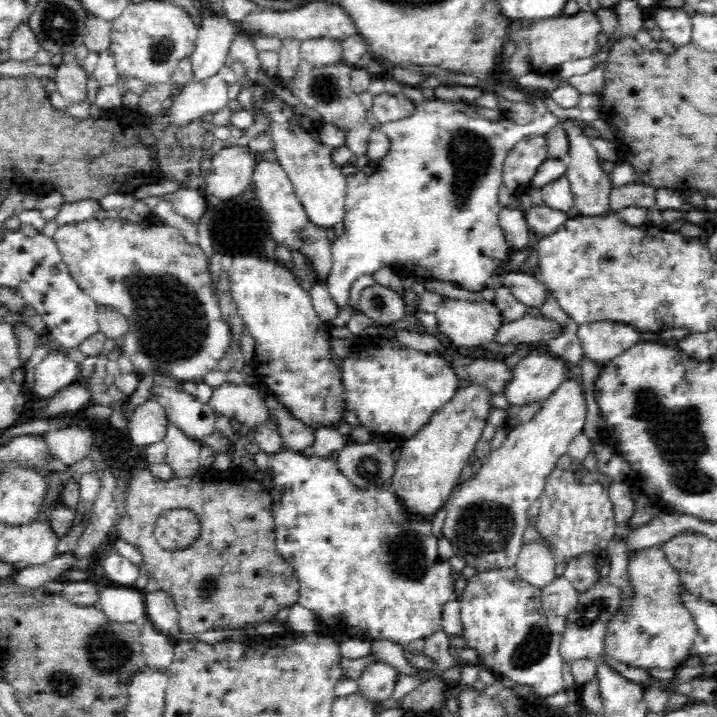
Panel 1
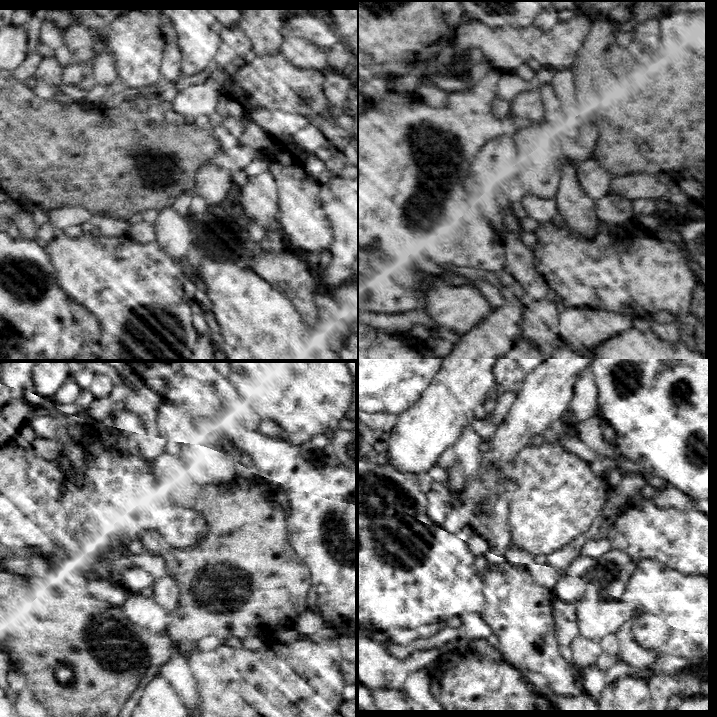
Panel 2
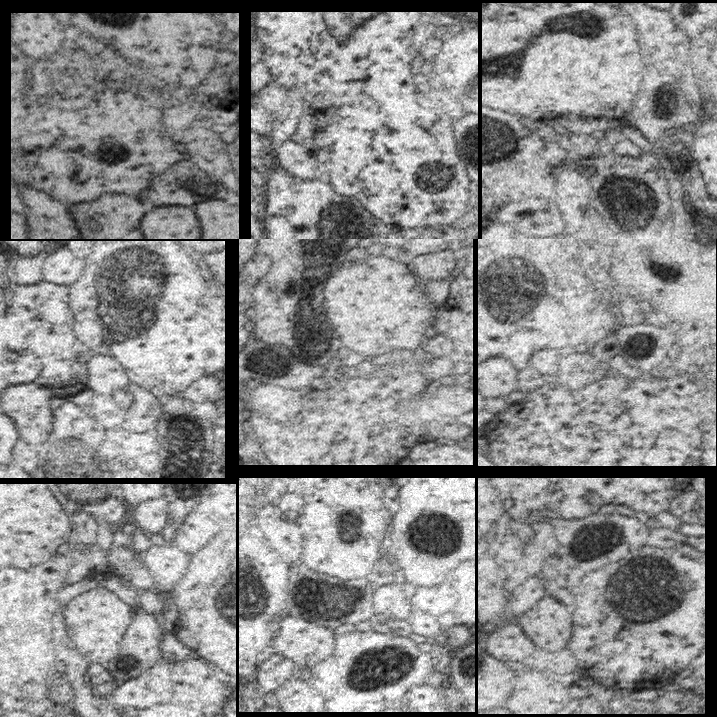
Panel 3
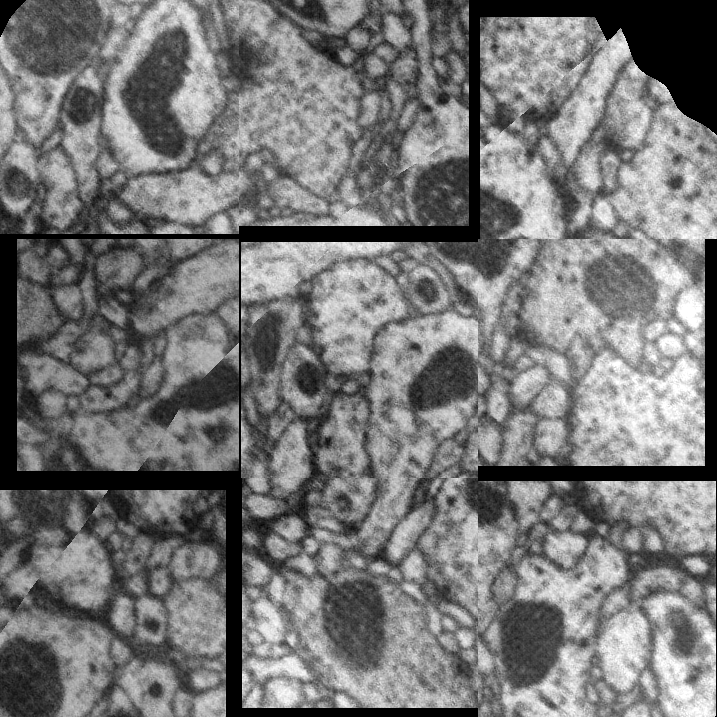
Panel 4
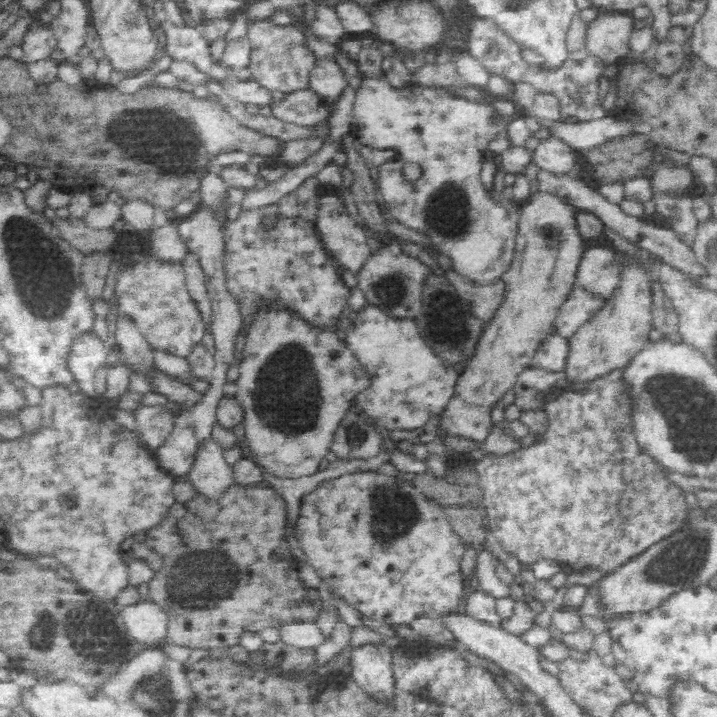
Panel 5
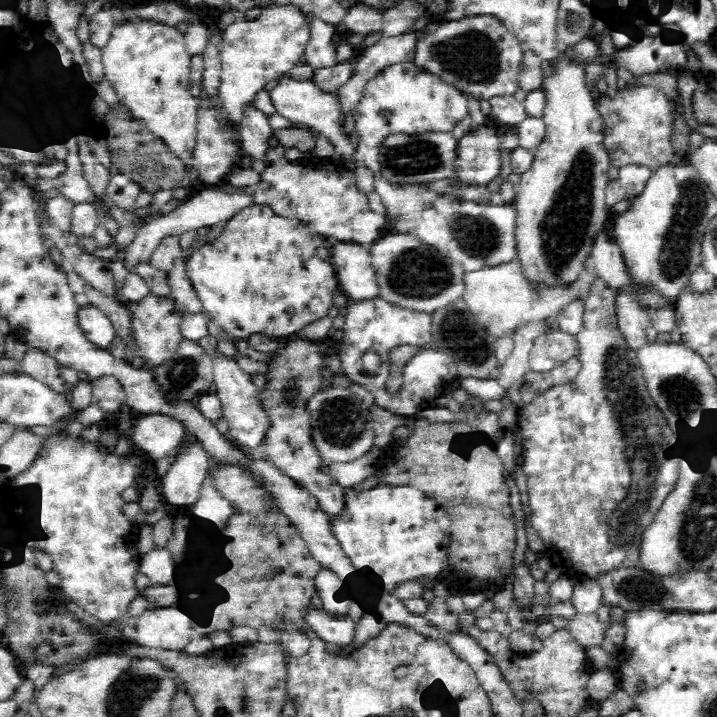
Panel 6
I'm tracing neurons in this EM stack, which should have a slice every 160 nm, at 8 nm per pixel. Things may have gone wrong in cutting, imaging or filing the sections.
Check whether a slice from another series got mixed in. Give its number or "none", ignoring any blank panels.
3

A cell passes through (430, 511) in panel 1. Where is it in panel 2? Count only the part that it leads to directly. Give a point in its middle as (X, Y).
(466, 376)

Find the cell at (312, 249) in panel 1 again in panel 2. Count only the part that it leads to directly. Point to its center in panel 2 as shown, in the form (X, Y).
(260, 196)

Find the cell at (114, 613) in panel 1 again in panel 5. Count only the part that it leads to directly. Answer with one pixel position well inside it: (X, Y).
(147, 624)

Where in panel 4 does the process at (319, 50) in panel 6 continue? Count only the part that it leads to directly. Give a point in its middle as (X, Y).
(198, 560)

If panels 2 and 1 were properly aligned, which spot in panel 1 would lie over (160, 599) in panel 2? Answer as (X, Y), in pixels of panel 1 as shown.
(147, 596)

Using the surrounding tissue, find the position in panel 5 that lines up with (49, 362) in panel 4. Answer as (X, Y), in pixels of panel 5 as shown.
(582, 133)

